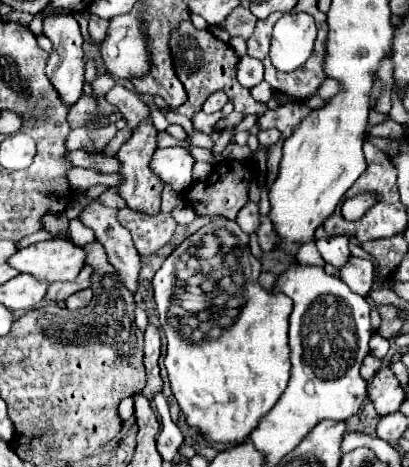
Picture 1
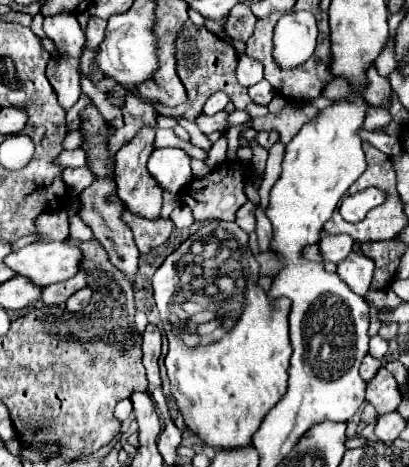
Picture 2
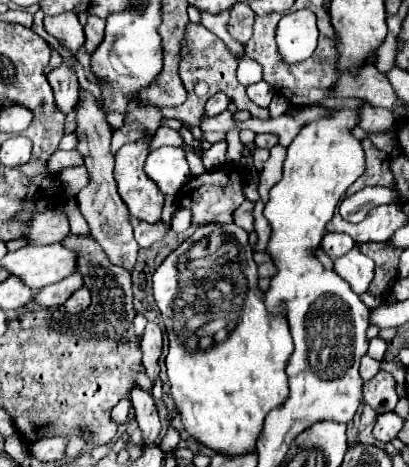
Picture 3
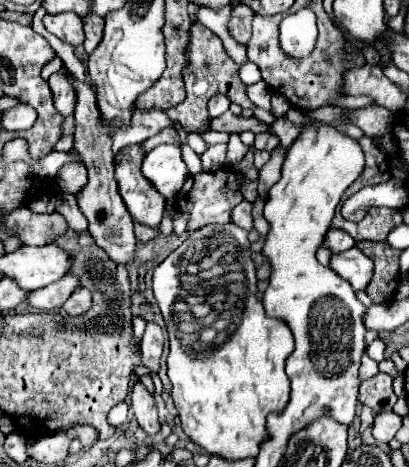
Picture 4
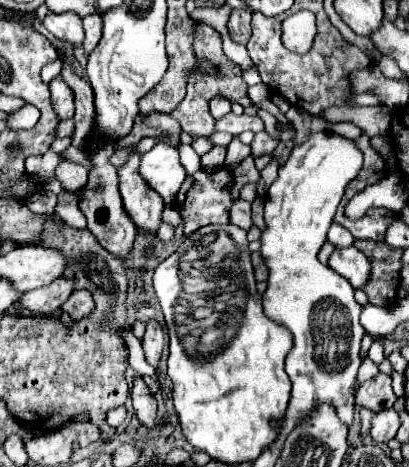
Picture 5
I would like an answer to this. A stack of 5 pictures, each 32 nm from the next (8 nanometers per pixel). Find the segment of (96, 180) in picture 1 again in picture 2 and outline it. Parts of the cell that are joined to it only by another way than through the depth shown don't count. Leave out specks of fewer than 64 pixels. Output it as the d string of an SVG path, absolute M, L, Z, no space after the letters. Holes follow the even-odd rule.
M82 166L82 168L64 168L62 170L62 180L68 188L68 194L78 196L84 186L92 184L92 172L88 172L86 166Z

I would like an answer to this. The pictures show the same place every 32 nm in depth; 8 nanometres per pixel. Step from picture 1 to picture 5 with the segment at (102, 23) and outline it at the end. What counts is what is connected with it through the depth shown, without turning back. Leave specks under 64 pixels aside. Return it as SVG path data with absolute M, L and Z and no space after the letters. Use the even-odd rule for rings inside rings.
M92 14L92 16L84 18L84 32L86 32L86 38L84 38L82 46L84 46L86 54L90 54L90 52L96 48L98 40L100 40L100 28L102 28L100 20L102 20L102 18L100 18L98 14Z

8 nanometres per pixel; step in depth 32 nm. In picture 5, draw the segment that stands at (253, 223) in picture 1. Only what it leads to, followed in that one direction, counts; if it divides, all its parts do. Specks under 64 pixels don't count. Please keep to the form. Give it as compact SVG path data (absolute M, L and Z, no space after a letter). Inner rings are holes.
M236 200L230 208L230 222L238 228L244 228L248 230L252 226L252 220L250 220L250 202L246 200Z

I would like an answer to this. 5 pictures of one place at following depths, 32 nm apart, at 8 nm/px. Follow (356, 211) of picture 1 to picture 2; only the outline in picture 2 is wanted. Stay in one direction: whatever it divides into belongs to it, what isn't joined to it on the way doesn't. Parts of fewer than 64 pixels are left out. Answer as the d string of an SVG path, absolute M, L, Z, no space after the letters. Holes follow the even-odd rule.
M366 188L358 194L346 196L340 204L340 214L348 222L360 222L360 220L364 220L368 210L372 210L374 206L380 206L382 202L386 202L386 198L388 198L388 194L384 190Z

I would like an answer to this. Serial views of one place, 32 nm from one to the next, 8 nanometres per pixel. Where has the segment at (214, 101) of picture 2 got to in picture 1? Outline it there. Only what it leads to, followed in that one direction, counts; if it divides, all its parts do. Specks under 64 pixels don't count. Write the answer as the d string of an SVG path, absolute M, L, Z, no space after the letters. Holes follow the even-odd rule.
M214 92L212 96L208 96L208 100L204 102L204 112L206 114L214 114L218 110L222 110L222 106L228 102L228 96L224 92Z

